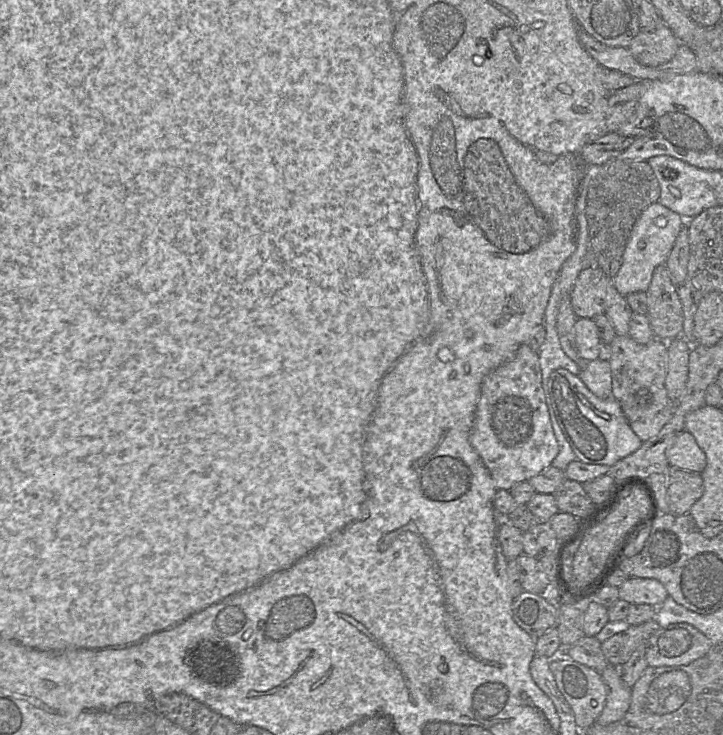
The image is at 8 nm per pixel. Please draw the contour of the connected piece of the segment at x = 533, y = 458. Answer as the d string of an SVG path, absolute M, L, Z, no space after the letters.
M528 343L522 344L513 358L487 374L479 392L473 427L469 442L480 456L499 489L510 490L520 482L525 482L552 466L559 452L542 385L539 355Z

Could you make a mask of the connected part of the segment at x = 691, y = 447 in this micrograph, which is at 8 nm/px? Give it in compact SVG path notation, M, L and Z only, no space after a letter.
M682 430L673 439L667 449L667 461L670 468L681 468L701 473L706 467L706 455L697 444L694 436Z

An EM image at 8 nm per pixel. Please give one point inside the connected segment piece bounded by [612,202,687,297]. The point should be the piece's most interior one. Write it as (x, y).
(653, 236)

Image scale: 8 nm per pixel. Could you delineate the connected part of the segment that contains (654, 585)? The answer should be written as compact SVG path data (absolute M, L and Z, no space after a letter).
M630 577L619 588L619 598L630 604L660 606L668 597L664 585L651 578Z

